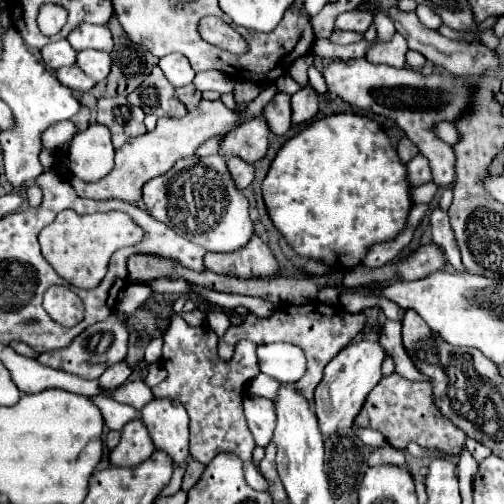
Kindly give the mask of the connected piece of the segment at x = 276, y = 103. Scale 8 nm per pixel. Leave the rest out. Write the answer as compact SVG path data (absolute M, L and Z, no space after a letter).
M280 92L272 98L272 102L264 108L264 118L270 126L270 130L278 136L288 132L292 124L292 112L290 112L290 96Z

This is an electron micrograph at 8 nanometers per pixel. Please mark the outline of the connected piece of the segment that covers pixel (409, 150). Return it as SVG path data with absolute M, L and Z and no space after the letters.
M400 138L398 144L396 144L396 152L398 152L400 160L402 160L404 164L408 164L408 162L412 160L412 156L418 154L418 148L416 148L408 138Z

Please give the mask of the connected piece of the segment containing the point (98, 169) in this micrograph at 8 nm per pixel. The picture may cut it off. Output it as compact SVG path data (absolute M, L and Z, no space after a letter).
M98 122L76 134L70 142L70 170L84 182L96 182L114 168L110 130Z

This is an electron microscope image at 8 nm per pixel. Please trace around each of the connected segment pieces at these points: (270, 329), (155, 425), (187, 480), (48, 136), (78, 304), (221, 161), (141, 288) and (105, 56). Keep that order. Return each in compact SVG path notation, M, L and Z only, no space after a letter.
M316 300L310 302L310 304L304 304L304 306L290 308L286 312L284 312L284 308L276 308L268 318L260 318L256 314L248 314L244 318L244 324L230 326L226 330L226 334L218 340L218 356L222 360L226 360L226 362L232 360L234 348L236 348L236 344L240 340L252 340L258 346L270 344L270 342L290 342L290 344L296 344L296 346L300 346L306 352L308 370L302 376L302 380L298 380L294 384L294 388L298 388L298 392L306 394L308 396L308 402L312 402L314 388L320 384L320 380L324 376L324 366L342 348L346 348L358 332L362 332L364 324L366 324L366 316L362 312L360 314L350 314L350 312L340 310L340 308L334 308L334 306L326 306L322 302L316 302Z
M154 398L142 408L142 420L158 450L168 452L174 464L188 456L188 414L178 400Z
M190 460L188 468L186 468L186 474L184 474L184 480L182 480L182 490L188 492L198 482L202 472L204 472L204 464L200 464L198 460Z
M66 120L66 122L58 122L58 124L50 126L50 130L48 130L46 134L42 134L44 148L54 150L54 148L58 148L60 144L66 144L66 142L74 136L74 132L76 132L76 128L72 126L70 120Z
M64 286L48 288L46 294L44 294L44 304L42 306L48 312L48 316L56 324L62 324L64 328L76 326L84 316L82 300Z
M220 154L198 158L182 158L174 168L144 186L144 204L148 212L170 228L182 232L190 242L200 244L208 252L236 252L254 236L254 224L248 212L248 198L236 188L226 160Z
M129 284L120 292L116 310L123 313L132 313L152 295L153 292L147 284Z
M82 50L78 52L78 60L76 60L76 66L82 68L96 82L104 80L110 74L110 64L112 64L110 54L98 50Z

